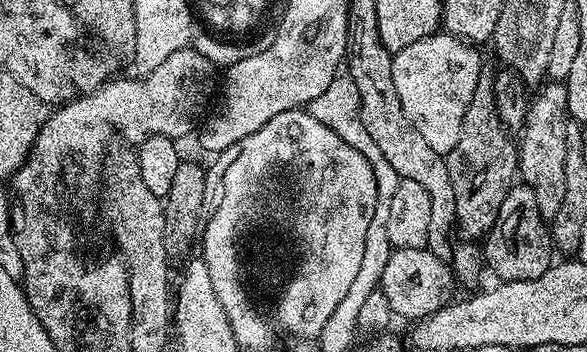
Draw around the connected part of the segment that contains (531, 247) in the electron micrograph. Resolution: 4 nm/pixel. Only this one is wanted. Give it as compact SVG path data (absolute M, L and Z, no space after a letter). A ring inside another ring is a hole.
M516 182L505 194L501 210L497 210L497 222L487 235L482 237L481 247L486 267L499 275L500 281L536 280L551 269L553 263L553 245L548 221L543 219L541 210L537 210L537 194L527 184Z

